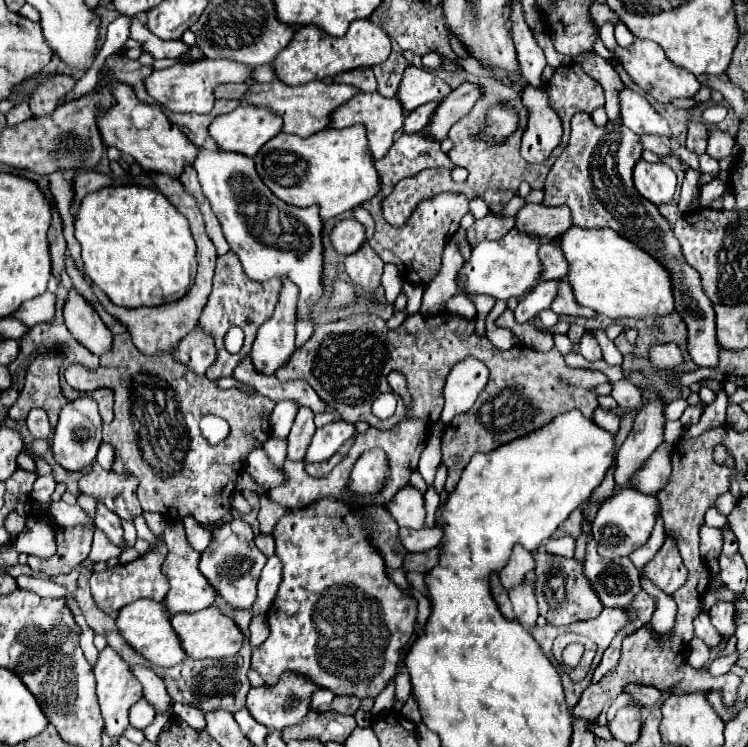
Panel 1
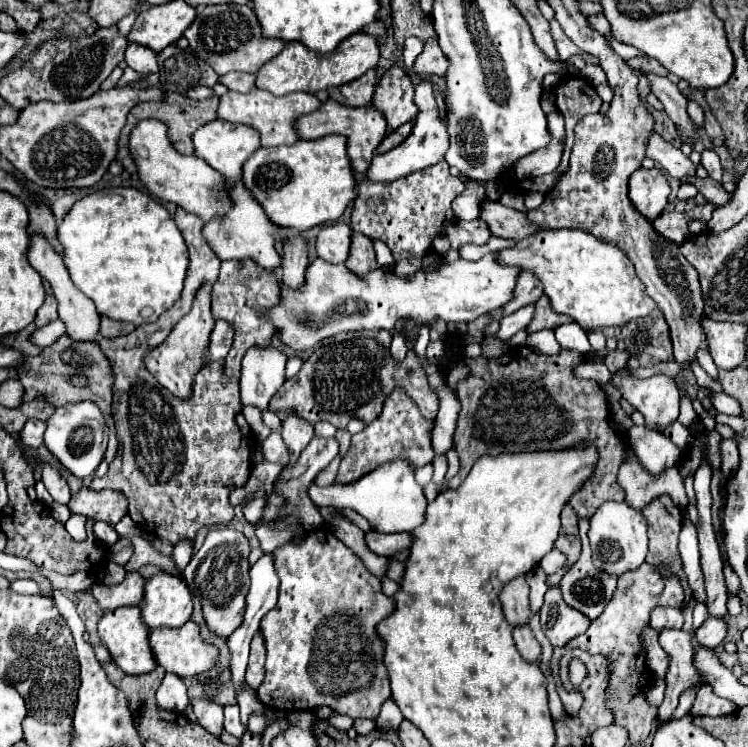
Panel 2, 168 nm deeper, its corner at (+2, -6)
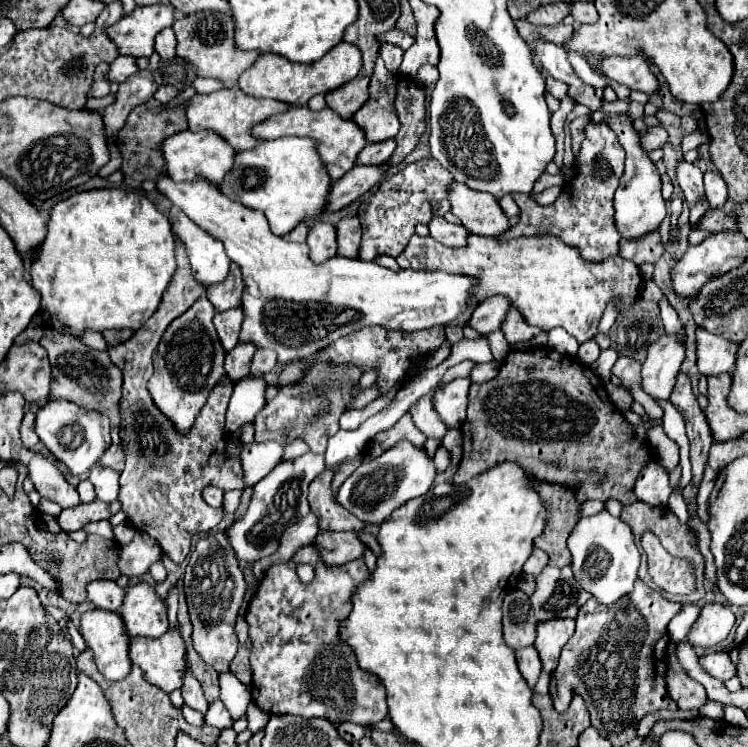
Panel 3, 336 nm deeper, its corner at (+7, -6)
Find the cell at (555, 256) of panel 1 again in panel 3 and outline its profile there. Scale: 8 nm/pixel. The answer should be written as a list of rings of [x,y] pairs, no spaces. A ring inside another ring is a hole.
[[[501,295],[489,297],[475,307],[467,325],[473,327],[479,335],[487,335],[491,331],[497,331],[501,327],[501,321],[505,319],[505,313],[509,311],[509,307],[511,307],[509,299],[505,299]]]

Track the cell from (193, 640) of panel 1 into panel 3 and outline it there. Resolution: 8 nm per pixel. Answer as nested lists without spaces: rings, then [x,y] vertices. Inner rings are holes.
[[[177,629],[157,637],[137,637],[129,641],[129,659],[141,667],[145,681],[171,693],[181,689],[181,677],[185,671],[185,643]]]

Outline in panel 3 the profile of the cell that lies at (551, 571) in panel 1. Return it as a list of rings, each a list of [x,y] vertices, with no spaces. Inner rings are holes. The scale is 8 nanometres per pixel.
[[[551,619],[551,621],[543,621],[537,625],[535,649],[541,657],[543,671],[547,675],[551,675],[553,669],[557,667],[561,647],[567,643],[567,639],[573,635],[573,631],[575,631],[573,619]]]

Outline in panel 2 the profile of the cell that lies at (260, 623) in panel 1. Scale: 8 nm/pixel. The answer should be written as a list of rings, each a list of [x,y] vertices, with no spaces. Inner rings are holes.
[[[245,686],[236,699],[240,710],[240,718],[245,726],[252,713],[265,709],[265,705],[258,699],[256,691],[249,686]]]

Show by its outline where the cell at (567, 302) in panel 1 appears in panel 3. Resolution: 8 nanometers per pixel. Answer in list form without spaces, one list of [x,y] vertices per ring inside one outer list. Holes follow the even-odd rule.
[[[513,307],[505,315],[505,321],[501,323],[501,331],[503,331],[509,345],[519,343],[519,341],[531,341],[533,337],[543,333],[541,329],[527,325],[525,319],[521,317],[521,313],[517,309],[513,309]]]

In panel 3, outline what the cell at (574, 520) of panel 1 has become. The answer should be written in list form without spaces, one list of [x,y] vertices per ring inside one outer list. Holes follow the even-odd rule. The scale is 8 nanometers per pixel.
[[[541,481],[533,483],[541,495],[545,507],[549,507],[545,531],[535,539],[535,547],[549,555],[549,565],[565,567],[571,563],[571,553],[567,549],[567,537],[571,535],[575,523],[579,521],[579,501],[573,489],[561,487],[561,483]]]

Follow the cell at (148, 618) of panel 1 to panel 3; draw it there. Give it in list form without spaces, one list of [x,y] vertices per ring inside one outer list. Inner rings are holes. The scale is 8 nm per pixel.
[[[91,609],[81,615],[79,633],[93,651],[97,669],[105,679],[119,681],[131,671],[129,637],[125,635],[119,613],[105,609]]]

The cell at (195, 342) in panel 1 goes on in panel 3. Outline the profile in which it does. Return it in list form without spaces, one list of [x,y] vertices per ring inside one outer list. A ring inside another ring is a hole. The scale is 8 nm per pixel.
[[[235,307],[235,309],[225,311],[225,313],[215,313],[213,323],[215,323],[217,335],[219,335],[225,351],[231,351],[237,345],[237,337],[239,337],[241,323],[243,323],[241,307]]]

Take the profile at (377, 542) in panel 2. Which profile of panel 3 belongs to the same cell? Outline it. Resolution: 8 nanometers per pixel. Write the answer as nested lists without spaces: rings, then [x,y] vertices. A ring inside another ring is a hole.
[[[319,531],[311,543],[327,567],[341,567],[363,555],[365,545],[353,531]]]

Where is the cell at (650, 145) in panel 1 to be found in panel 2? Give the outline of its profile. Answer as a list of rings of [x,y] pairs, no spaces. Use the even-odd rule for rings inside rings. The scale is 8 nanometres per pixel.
[[[690,175],[690,179],[680,179],[680,183],[692,183],[710,203],[714,203],[716,207],[724,205],[726,201],[730,201],[730,193],[726,193],[720,183],[716,183],[714,179],[706,177],[706,179],[698,179],[698,175]]]

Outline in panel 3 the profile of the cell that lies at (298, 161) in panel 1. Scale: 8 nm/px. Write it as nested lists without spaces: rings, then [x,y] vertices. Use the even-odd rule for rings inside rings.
[[[281,137],[263,141],[259,147],[239,151],[231,173],[219,185],[219,191],[229,199],[241,201],[249,209],[265,213],[269,227],[275,235],[287,235],[301,221],[321,217],[327,193],[331,187],[329,173],[321,163],[313,139],[307,137]]]

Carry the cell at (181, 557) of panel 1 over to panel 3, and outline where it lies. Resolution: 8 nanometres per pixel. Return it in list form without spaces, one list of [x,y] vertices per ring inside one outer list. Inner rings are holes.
[[[145,581],[127,587],[127,595],[119,609],[119,615],[129,637],[157,639],[167,631],[165,603]]]

